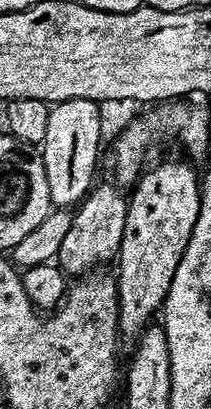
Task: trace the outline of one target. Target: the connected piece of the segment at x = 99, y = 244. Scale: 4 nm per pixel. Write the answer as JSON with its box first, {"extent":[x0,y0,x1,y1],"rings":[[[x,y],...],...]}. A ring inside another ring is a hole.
{"extent":[55,182,127,277],"rings":[[[98,182],[77,204],[72,212],[73,220],[67,229],[67,237],[63,237],[59,245],[55,262],[66,276],[80,277],[102,265],[112,264],[123,241],[123,225],[127,225],[126,196],[120,195],[116,191],[118,188],[112,182],[100,183]]]}

